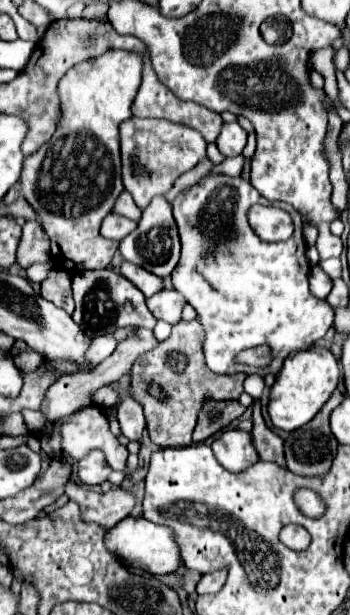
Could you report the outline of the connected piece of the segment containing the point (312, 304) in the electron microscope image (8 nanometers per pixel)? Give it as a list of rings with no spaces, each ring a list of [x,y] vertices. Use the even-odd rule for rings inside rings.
[[[210,172],[206,174],[198,184],[192,188],[186,188],[180,192],[174,202],[174,218],[180,230],[182,240],[182,256],[178,266],[172,272],[172,284],[174,288],[186,298],[188,304],[194,306],[198,312],[198,320],[206,330],[206,342],[204,342],[204,354],[206,364],[212,372],[218,374],[234,374],[234,372],[246,372],[246,374],[260,374],[266,376],[268,372],[278,374],[282,368],[282,362],[290,352],[306,350],[316,340],[324,338],[328,328],[334,322],[334,310],[326,304],[326,300],[320,300],[312,296],[308,288],[308,274],[310,274],[310,262],[306,258],[306,244],[302,236],[302,220],[300,214],[290,204],[276,204],[264,200],[256,188],[252,188],[250,182],[246,182],[242,176],[232,178],[226,174]],[[248,204],[266,204],[266,206],[278,206],[284,208],[294,222],[294,234],[286,242],[262,242],[254,230],[248,224],[246,212]],[[260,344],[268,344],[272,350],[272,362],[264,368],[250,368],[236,362],[236,356],[246,350]]]

